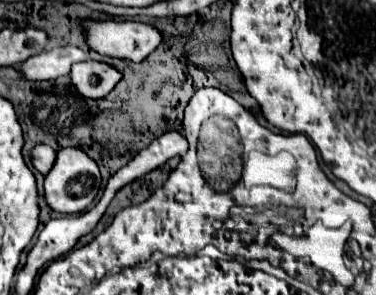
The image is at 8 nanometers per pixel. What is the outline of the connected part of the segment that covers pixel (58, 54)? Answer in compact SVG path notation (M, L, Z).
M65 45L57 49L43 51L25 63L19 65L23 75L31 81L43 81L43 79L57 79L61 75L69 75L69 69L77 61L87 61L89 53L83 53L83 49Z

